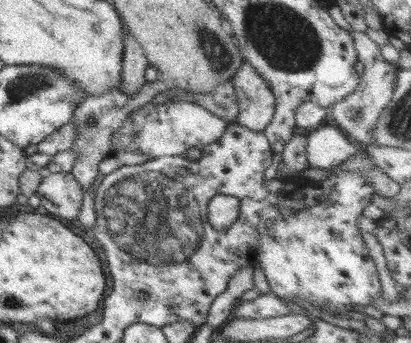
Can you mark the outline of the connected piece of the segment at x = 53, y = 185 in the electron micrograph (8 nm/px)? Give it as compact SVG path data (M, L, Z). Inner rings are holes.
M53 173L42 178L36 194L48 213L73 221L79 215L84 189L69 173Z

